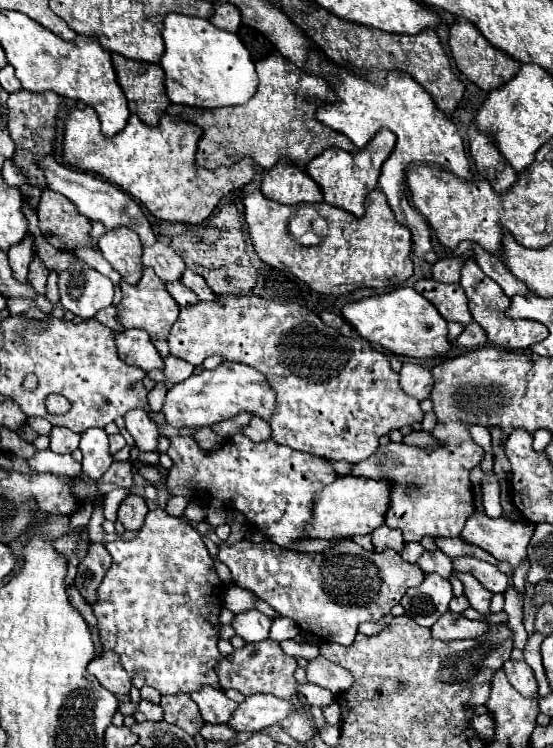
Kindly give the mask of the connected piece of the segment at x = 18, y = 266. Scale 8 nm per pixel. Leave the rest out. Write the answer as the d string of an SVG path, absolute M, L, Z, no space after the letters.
M28 233L18 245L12 245L8 249L8 257L10 257L10 267L14 271L14 277L18 281L26 281L26 275L28 275L28 265L32 263L36 251L34 251L34 239L32 239L32 233Z

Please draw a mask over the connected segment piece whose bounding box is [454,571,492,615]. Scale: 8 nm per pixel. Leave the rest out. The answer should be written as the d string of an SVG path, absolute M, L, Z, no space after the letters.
M456 571L454 573L460 581L462 581L462 585L464 585L464 595L468 597L468 601L470 601L470 605L474 607L474 609L478 609L480 613L484 613L484 615L488 615L490 613L490 599L492 599L492 593L490 591L486 591L470 573L460 573L460 571Z

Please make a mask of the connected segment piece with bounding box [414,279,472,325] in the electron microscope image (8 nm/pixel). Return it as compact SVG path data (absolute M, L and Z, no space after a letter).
M422 279L414 285L414 289L424 295L446 321L456 321L462 325L472 323L472 315L466 305L466 295L458 283L446 285L434 279Z

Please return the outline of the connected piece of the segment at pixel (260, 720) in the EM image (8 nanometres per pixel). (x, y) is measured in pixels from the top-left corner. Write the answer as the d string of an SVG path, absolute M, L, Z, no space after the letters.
M250 695L240 703L228 721L234 731L262 731L274 723L280 723L290 713L290 703L274 695Z

